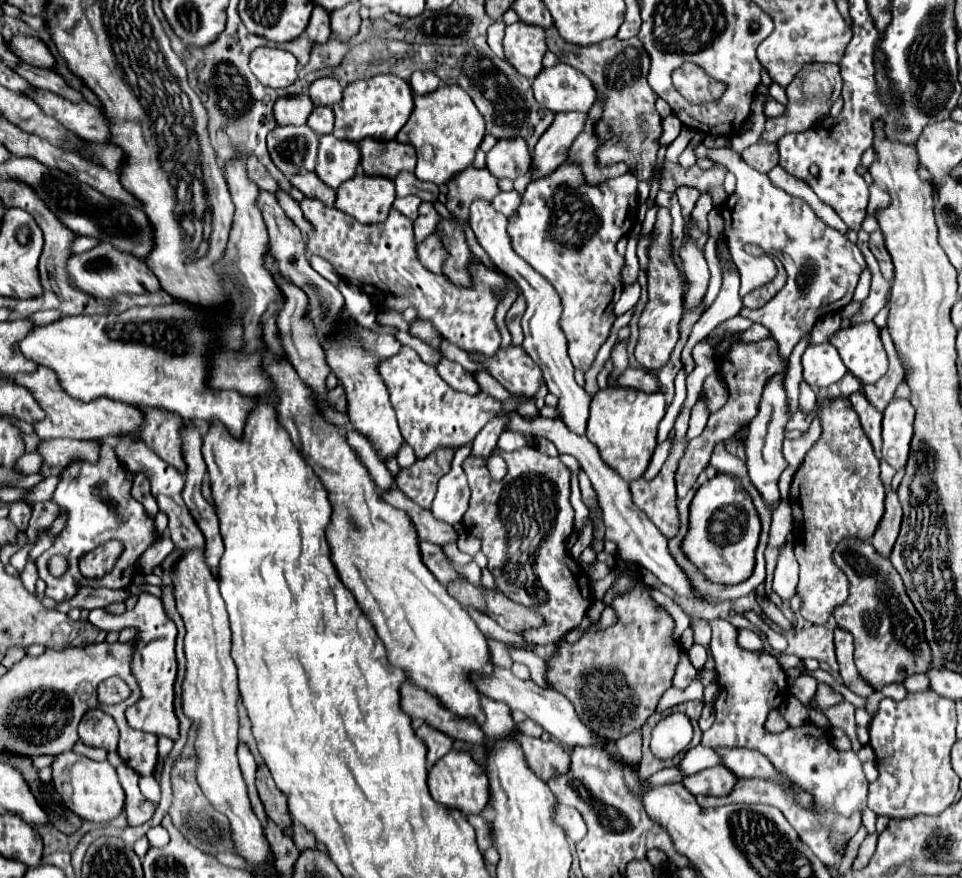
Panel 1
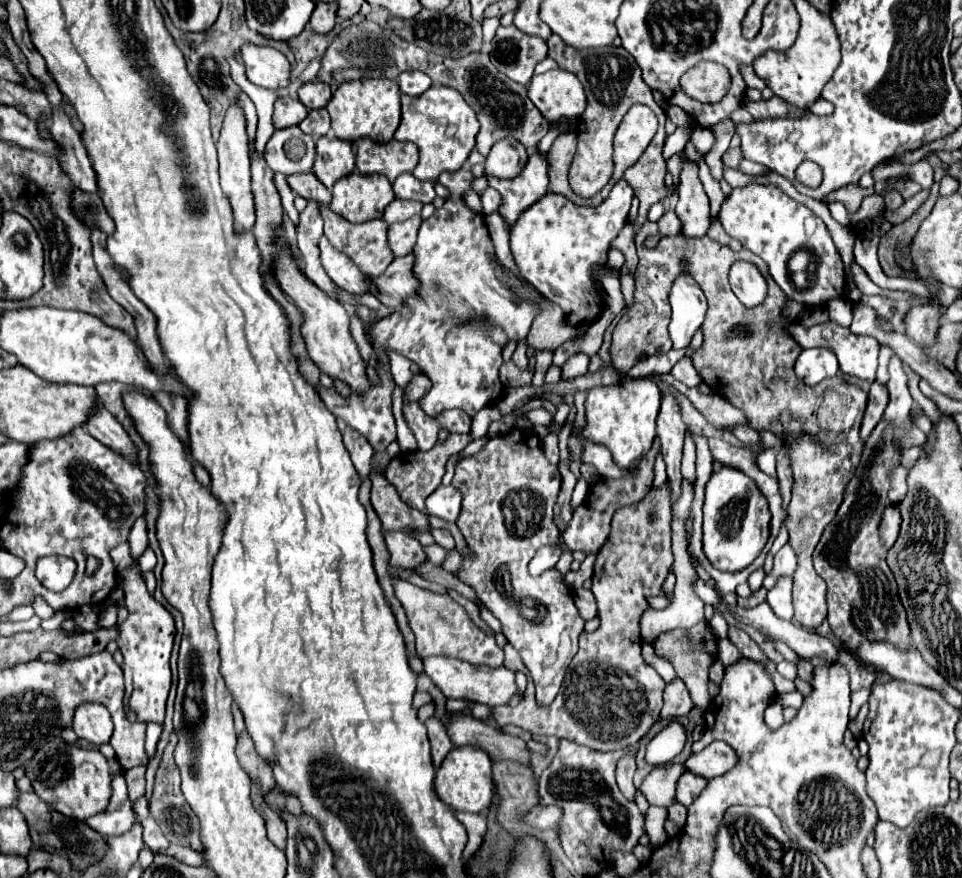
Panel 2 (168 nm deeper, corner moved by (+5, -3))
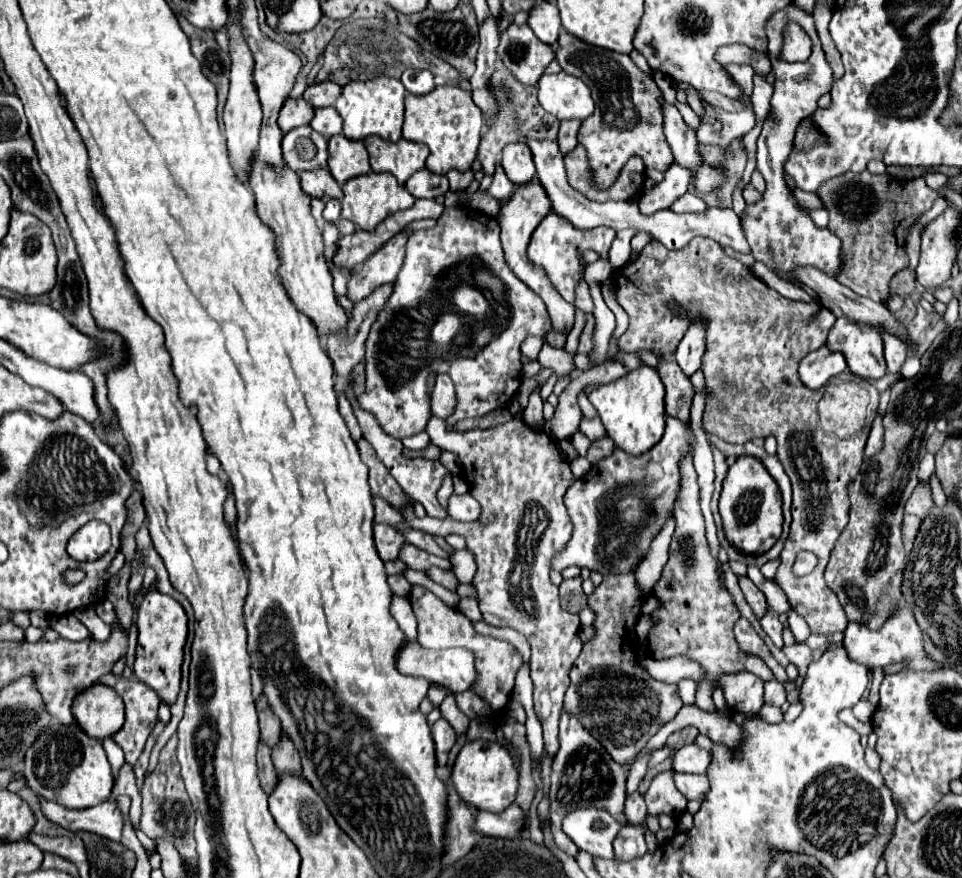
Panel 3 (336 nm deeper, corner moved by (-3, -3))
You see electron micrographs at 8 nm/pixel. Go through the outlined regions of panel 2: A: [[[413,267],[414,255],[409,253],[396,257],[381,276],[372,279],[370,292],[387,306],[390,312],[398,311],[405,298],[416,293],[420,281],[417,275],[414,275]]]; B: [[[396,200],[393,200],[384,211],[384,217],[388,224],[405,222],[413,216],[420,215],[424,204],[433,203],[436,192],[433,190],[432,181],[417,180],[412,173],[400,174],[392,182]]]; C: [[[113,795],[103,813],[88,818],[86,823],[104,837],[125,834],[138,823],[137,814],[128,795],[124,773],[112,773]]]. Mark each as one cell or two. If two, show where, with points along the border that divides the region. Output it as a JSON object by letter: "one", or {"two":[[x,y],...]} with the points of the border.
{"A":"one","B":{"two":[[396,199],[417,200],[423,205]]},"C":"one"}

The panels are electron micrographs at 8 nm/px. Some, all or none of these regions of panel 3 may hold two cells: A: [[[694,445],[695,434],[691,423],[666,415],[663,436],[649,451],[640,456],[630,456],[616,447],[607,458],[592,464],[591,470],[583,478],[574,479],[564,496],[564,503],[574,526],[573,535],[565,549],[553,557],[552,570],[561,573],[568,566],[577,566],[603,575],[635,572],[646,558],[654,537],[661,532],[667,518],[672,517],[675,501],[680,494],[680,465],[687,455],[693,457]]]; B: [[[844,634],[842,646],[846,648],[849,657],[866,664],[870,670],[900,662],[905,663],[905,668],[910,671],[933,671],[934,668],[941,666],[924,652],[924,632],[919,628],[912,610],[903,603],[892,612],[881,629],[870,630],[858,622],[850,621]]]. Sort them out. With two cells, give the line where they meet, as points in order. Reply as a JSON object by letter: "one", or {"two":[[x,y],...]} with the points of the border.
{"A":"one","B":"one"}

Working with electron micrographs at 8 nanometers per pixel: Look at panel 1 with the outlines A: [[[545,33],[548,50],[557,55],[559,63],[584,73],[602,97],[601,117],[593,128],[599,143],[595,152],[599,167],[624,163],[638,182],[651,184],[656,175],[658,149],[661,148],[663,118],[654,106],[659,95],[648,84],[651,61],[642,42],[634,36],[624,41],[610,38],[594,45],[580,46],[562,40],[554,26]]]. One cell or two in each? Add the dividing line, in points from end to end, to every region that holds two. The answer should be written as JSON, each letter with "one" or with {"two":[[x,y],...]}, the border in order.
{"A":"one"}

